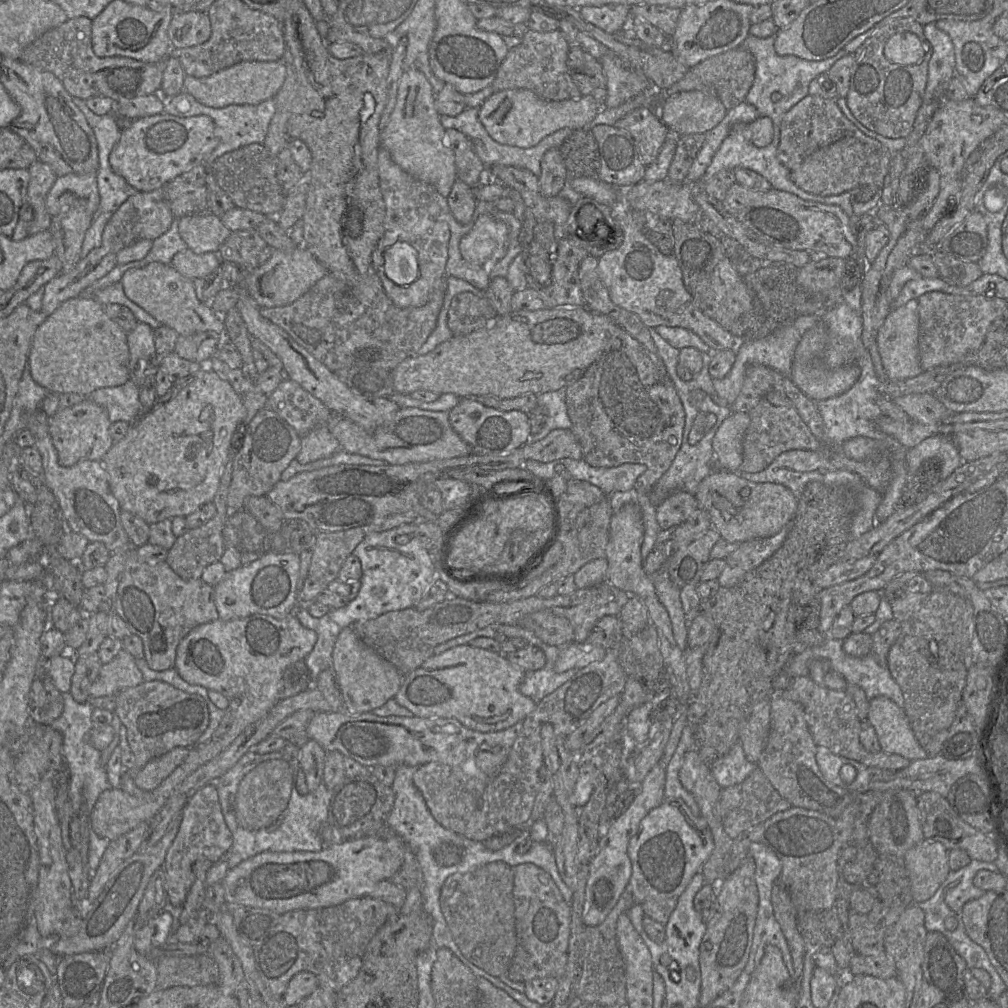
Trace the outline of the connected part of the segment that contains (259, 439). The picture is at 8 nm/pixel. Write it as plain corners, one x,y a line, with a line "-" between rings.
263,408
250,421
240,451
234,458
232,477
227,494
227,507
236,512
244,507
249,496
266,496
281,479
282,472
294,460
301,448
301,438
274,411

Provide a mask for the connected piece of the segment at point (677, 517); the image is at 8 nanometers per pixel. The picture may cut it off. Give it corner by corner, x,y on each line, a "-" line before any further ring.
684,491
672,493
656,509
656,518
660,530
679,526
699,507
695,495

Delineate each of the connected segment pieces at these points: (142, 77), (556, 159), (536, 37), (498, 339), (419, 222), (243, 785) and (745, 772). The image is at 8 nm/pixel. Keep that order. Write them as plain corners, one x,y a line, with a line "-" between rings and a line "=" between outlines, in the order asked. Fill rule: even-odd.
88,17
68,19
46,31
24,49
20,60
53,73
73,98
86,100
104,96
116,103
159,92
167,63
167,58
155,63
144,63
123,56
97,56
92,48
92,20
=
559,148
549,149
541,160
538,177
539,190
545,197
553,197
562,190
567,178
567,170
=
528,30
520,45
509,49
491,86
495,92
528,89
548,101
577,99
581,96
567,69
569,44
559,30
536,32
=
579,306
511,311
498,316
485,328
467,335
453,336
426,355
407,357
391,370
393,387
396,393
406,395
416,390
427,390
439,395
451,393
460,398
493,396
503,399
567,388
579,380
601,355
610,338
614,336
616,325
609,317
=
380,147
378,153
378,176
381,193
385,203
385,232
371,256
375,269
386,295
399,308
420,307
427,303
435,283
445,277
450,239
447,198
443,197
432,185
422,182
398,166
388,150
-
398,242
405,242
417,252
418,277
410,285
399,287
383,276
384,251
=
287,741
280,750
267,754
246,752
214,783
226,825
233,837
227,855
229,869
265,851
318,852
325,847
319,830
327,823
332,790
322,781
316,790
307,795
299,794
297,778
300,768
300,748
=
740,741
710,766
713,776
722,789
743,782
757,767
758,763
746,759

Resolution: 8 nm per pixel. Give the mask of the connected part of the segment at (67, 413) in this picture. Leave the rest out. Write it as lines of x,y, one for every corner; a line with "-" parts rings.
89,399
65,408
50,417
49,434
58,454
59,465
71,467
84,460
101,461
114,444
109,433
110,424
105,408

